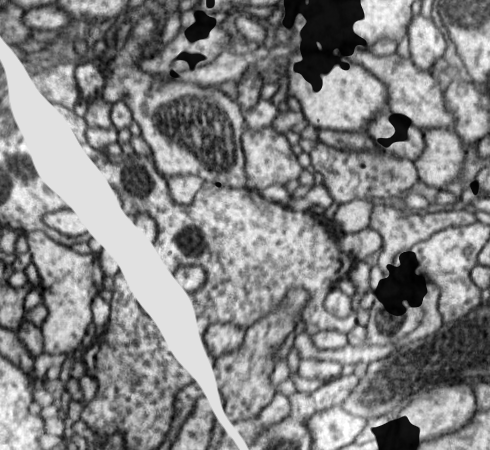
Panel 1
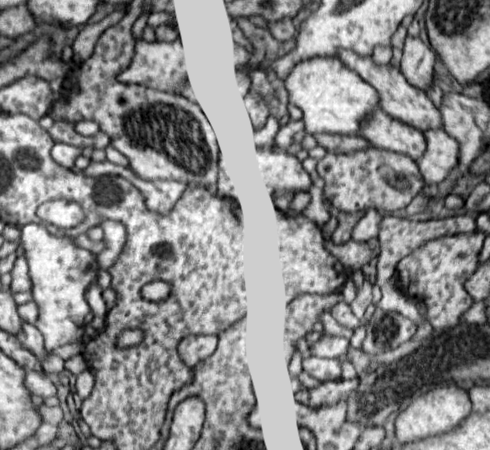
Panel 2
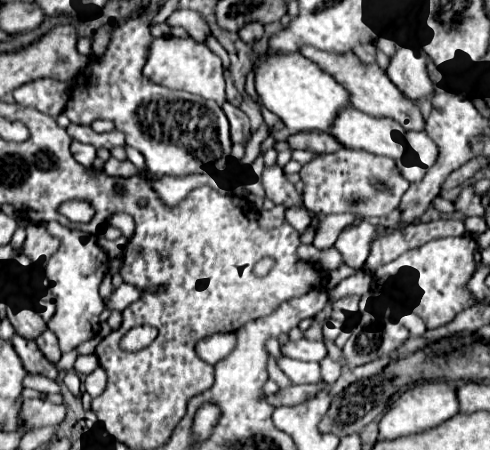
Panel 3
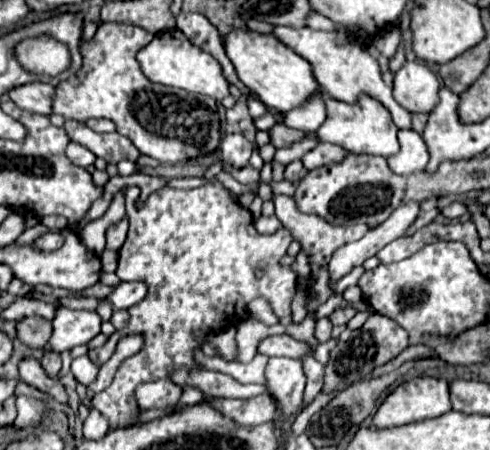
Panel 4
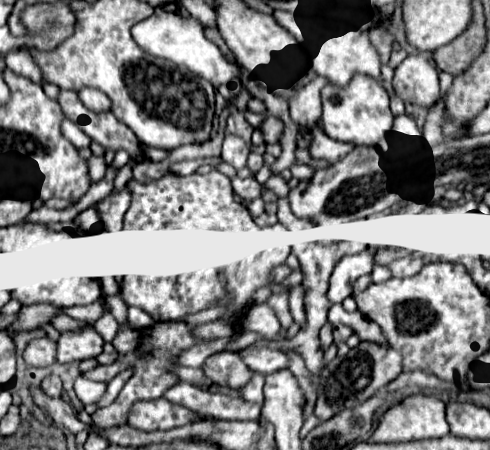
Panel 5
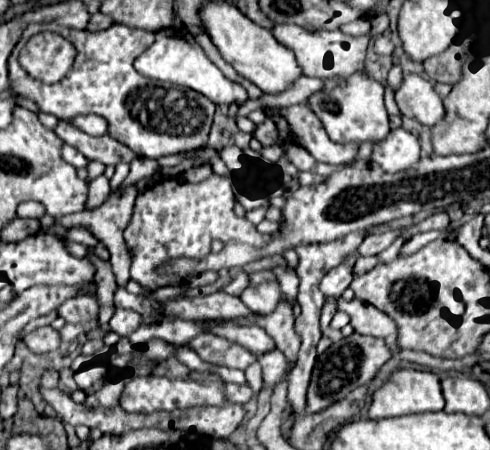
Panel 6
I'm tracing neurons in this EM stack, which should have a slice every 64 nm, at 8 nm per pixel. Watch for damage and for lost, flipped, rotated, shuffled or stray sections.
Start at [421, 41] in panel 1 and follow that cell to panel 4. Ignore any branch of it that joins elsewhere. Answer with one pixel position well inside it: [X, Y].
[415, 87]

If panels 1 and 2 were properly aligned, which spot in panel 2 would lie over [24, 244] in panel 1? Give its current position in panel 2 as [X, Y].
[17, 239]

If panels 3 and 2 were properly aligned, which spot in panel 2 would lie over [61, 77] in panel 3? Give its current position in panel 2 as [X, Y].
[43, 80]

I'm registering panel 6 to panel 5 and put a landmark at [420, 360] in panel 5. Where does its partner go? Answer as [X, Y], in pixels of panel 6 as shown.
[418, 338]

